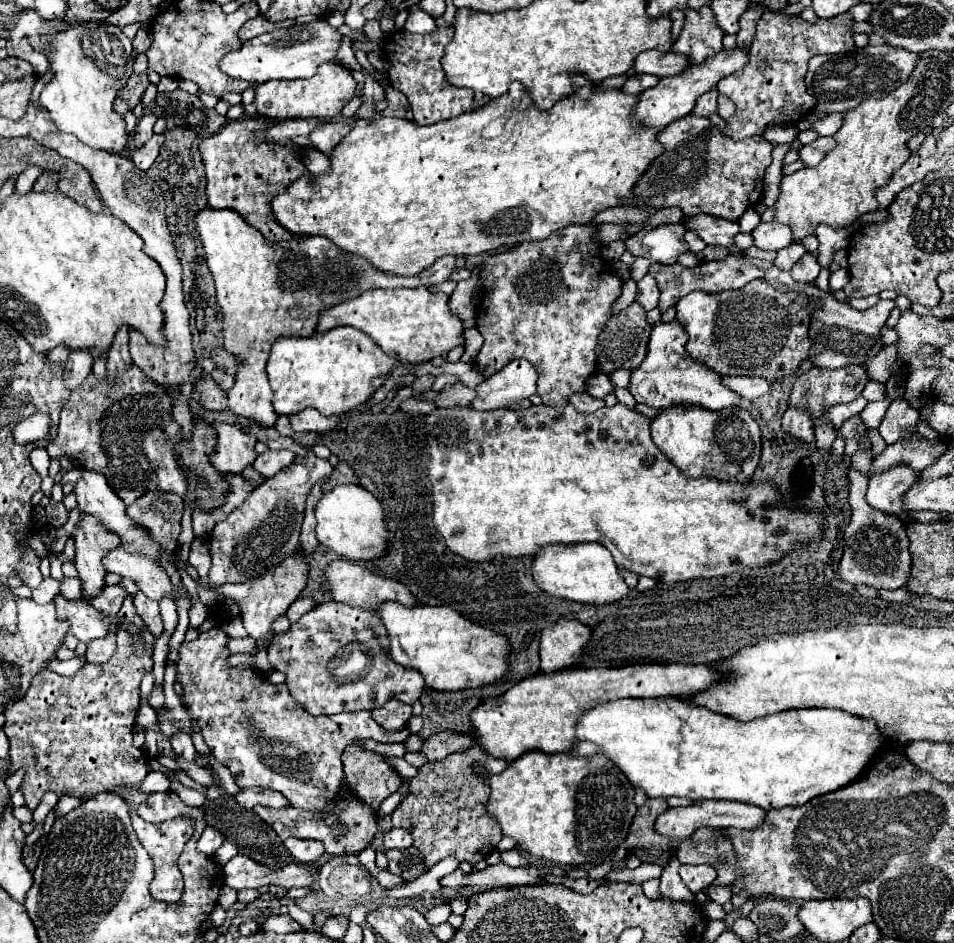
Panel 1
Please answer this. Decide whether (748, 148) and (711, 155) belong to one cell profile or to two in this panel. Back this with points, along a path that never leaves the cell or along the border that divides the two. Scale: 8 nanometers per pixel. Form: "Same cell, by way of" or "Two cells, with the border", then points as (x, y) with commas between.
Same cell, by way of (736, 150)

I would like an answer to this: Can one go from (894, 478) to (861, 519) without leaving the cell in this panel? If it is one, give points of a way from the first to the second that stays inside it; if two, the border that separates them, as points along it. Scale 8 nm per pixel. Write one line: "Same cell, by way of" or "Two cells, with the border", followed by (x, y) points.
Two cells, with the border (869, 477), (868, 489), (866, 492), (867, 503), (871, 505), (871, 507), (874, 507), (879, 511), (894, 513), (895, 515)

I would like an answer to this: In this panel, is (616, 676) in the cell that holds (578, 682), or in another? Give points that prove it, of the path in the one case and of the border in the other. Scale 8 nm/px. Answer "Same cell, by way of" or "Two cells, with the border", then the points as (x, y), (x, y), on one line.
Same cell, by way of (597, 683)

